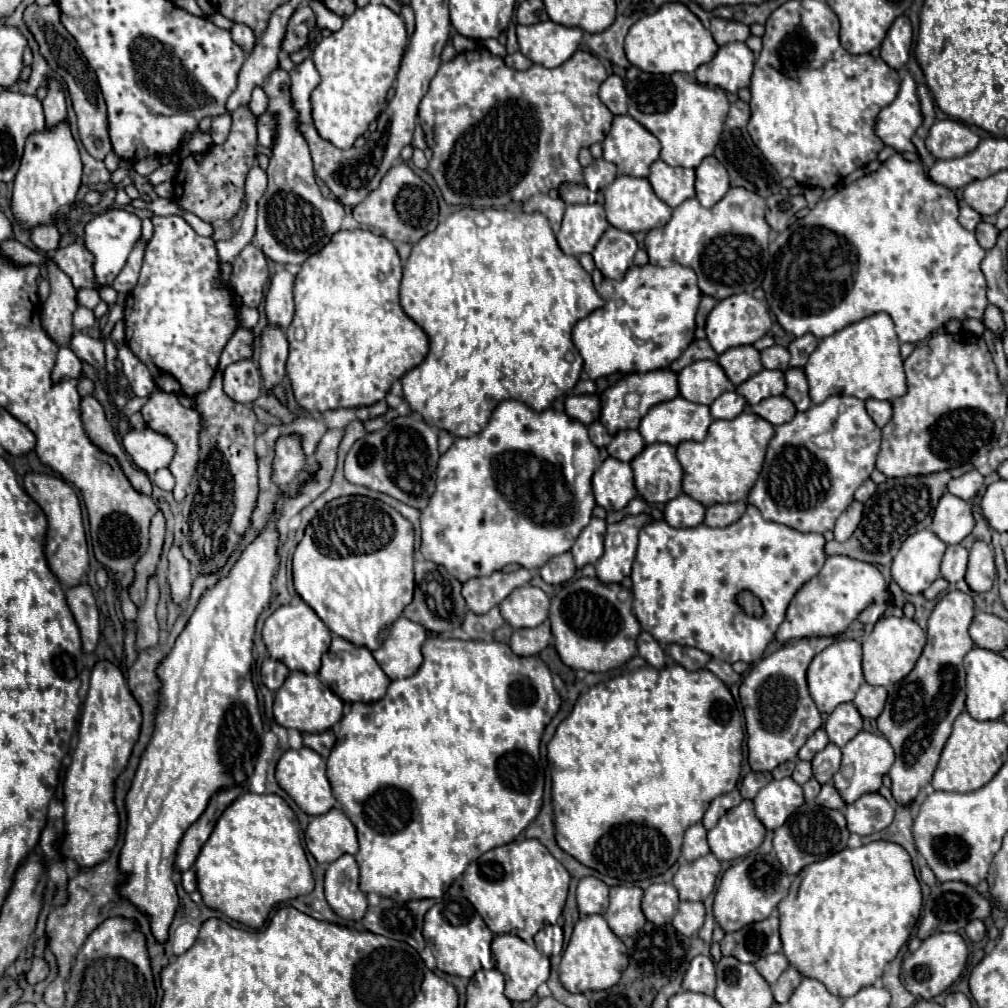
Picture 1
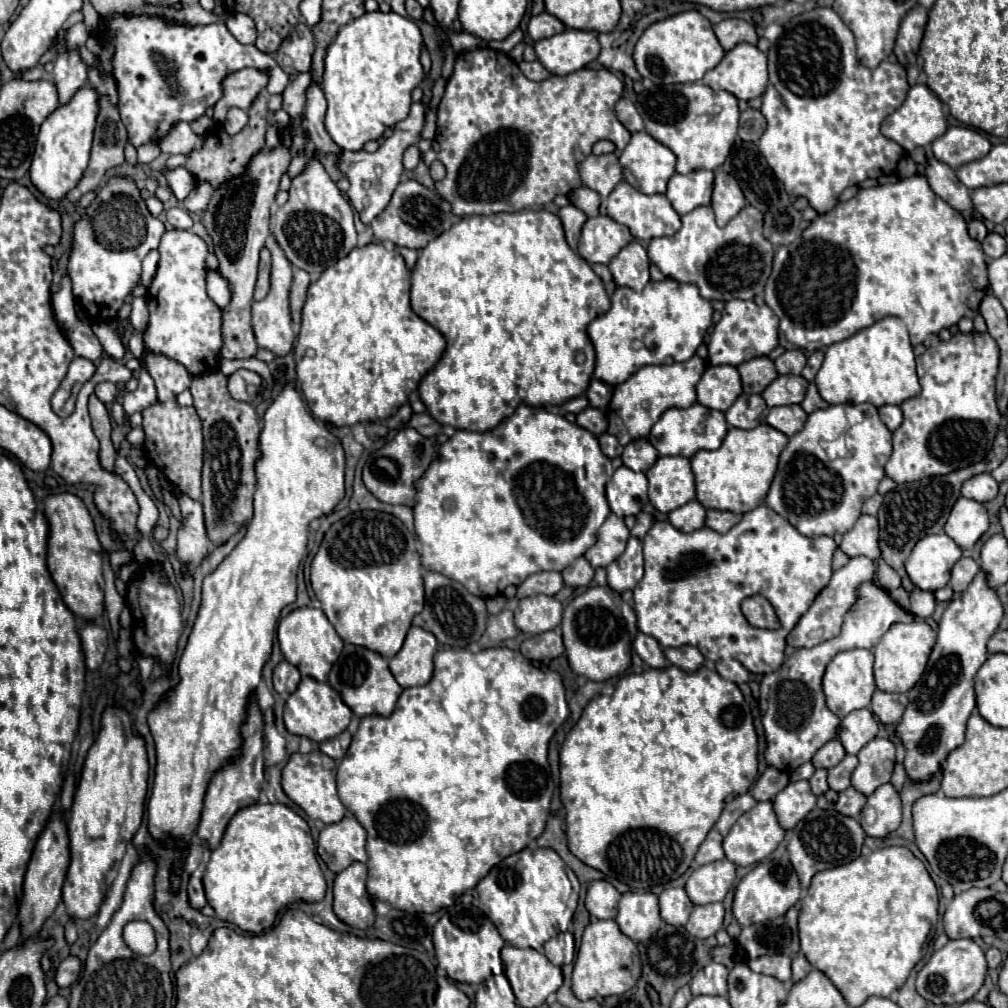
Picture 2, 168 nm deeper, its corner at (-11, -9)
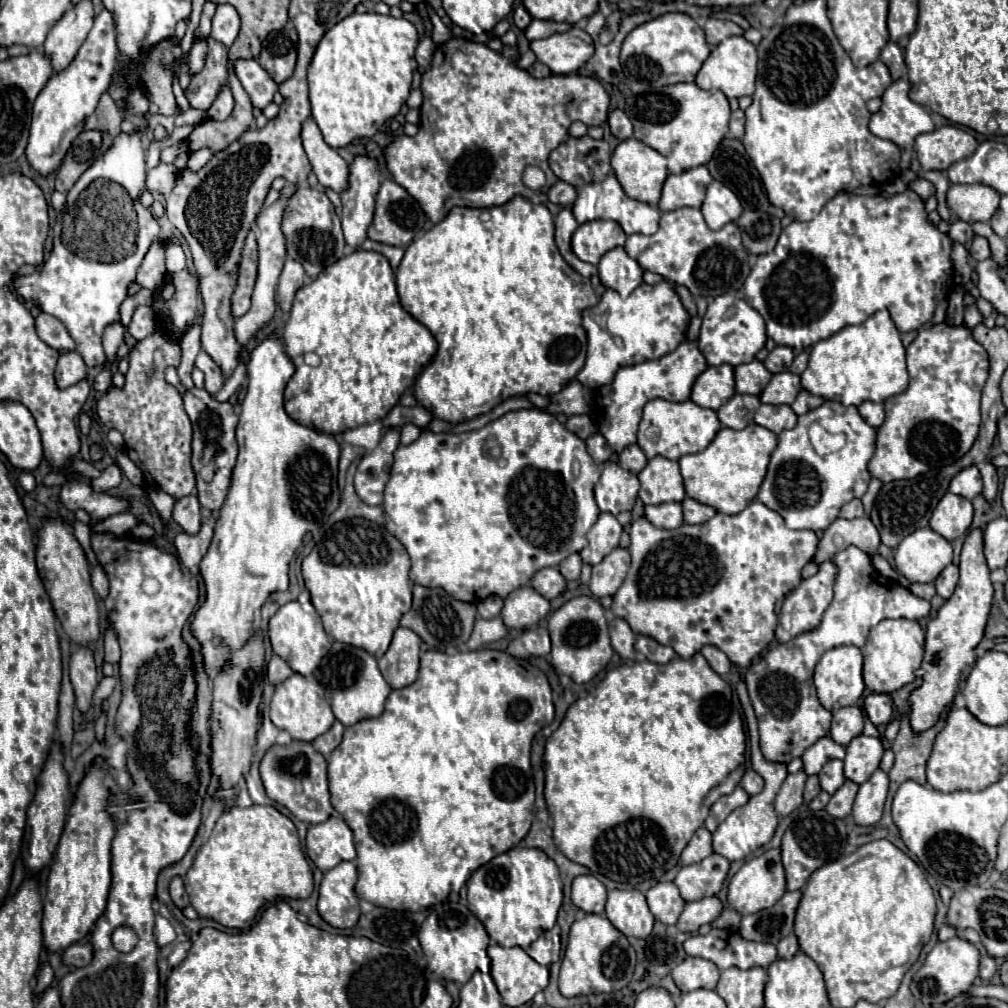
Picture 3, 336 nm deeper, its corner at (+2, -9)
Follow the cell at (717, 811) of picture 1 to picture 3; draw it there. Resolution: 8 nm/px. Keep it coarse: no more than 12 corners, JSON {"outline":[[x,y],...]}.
{"outline":[[741,787],[713,803],[705,827],[713,833],[733,809],[749,801]]}

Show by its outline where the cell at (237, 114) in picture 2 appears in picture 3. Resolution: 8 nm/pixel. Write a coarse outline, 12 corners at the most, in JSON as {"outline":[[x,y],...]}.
{"outline":[[223,85],[213,105],[211,119],[223,121],[233,113],[233,95]]}

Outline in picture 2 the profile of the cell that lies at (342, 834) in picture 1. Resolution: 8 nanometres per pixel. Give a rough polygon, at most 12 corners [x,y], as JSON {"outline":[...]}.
{"outline":[[356,817],[326,825],[317,853],[330,871],[366,863],[366,831]]}

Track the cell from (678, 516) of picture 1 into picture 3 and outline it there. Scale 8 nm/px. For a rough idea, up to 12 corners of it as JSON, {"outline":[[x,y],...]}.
{"outline":[[681,503],[647,505],[645,517],[659,529],[683,525]]}

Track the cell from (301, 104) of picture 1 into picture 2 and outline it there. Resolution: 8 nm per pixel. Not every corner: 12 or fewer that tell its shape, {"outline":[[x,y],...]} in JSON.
{"outline":[[320,85],[306,89],[304,127],[324,153],[340,147],[324,129],[326,97]]}

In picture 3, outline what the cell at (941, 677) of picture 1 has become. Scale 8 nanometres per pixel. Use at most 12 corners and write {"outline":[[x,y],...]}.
{"outline":[[973,529],[951,599],[927,625],[911,727],[953,703],[993,601],[983,529]]}

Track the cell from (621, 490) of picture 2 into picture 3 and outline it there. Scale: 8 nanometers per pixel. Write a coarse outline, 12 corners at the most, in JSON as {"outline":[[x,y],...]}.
{"outline":[[605,463],[595,485],[601,511],[631,511],[639,479]]}

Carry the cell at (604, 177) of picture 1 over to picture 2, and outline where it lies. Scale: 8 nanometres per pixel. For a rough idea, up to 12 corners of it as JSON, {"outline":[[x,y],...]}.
{"outline":[[590,155],[582,183],[602,199],[624,179],[618,157]]}

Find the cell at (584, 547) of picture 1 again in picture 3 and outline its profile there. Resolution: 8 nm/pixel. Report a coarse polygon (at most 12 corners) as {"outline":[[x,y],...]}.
{"outline":[[601,513],[587,533],[583,563],[597,565],[619,545],[623,527]]}

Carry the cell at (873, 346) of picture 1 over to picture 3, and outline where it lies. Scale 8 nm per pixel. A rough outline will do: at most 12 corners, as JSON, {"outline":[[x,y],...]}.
{"outline":[[887,309],[811,349],[801,385],[843,405],[907,389]]}

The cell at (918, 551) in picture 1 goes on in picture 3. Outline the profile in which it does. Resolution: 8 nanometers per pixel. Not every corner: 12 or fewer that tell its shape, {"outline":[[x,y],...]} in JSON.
{"outline":[[929,527],[895,549],[895,567],[911,583],[935,581],[951,543]]}

